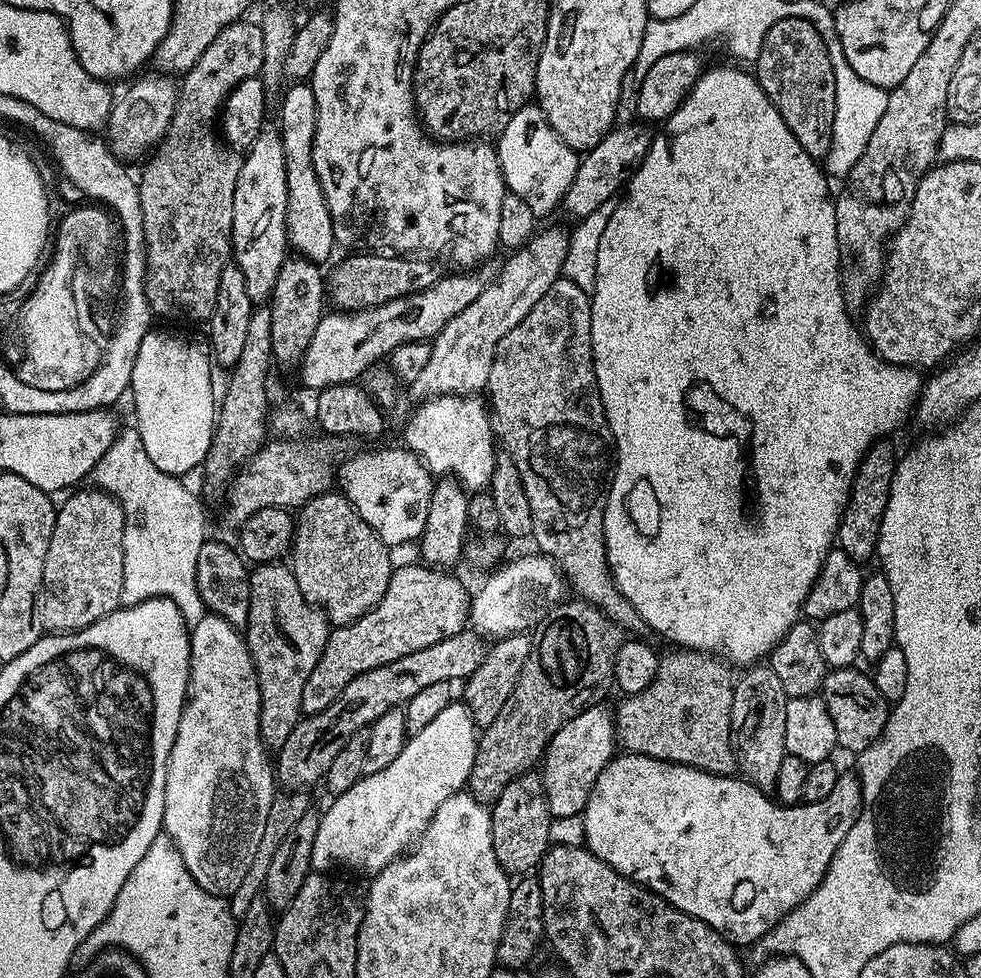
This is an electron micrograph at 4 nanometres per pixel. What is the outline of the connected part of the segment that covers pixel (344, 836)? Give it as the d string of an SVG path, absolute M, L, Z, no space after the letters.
M453 702L446 706L446 710L442 710L442 714L434 718L434 722L422 726L422 730L411 733L405 739L404 748L398 758L390 762L390 766L361 776L358 782L354 782L354 786L350 786L350 790L339 793L333 799L336 801L322 813L317 822L311 867L325 874L336 870L332 868L349 868L352 872L368 872L367 874L381 872L405 849L415 845L424 832L424 827L434 816L434 810L438 810L438 806L442 806L446 798L467 785L468 775L474 766L477 739L478 729L466 705Z

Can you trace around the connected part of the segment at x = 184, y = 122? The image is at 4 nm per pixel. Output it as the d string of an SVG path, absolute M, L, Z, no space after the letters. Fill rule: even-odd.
M241 18L227 24L218 38L206 46L198 62L179 81L172 122L156 150L160 152L153 151L147 157L148 165L138 176L144 231L144 293L157 317L204 322L214 310L220 271L230 256L234 186L240 160L232 160L232 152L219 135L208 135L236 84L261 75L263 37L259 23Z

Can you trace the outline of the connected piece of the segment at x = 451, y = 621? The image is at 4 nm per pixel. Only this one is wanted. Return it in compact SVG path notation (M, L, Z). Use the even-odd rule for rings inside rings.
M415 562L416 564L404 564L401 566L393 567L392 576L388 580L386 586L386 594L382 594L382 598L378 601L373 608L366 614L359 616L353 624L341 624L333 627L328 634L328 641L326 646L320 651L320 657L318 658L316 665L310 674L306 678L306 682L302 686L302 700L300 702L300 711L304 714L311 714L314 712L321 712L326 710L326 706L330 706L330 702L334 702L334 698L346 685L350 683L353 678L358 674L362 674L366 670L374 670L378 666L386 666L390 662L394 662L398 658L406 658L406 654L414 654L418 650L422 650L426 646L434 646L434 642L442 642L446 637L453 636L459 632L465 631L466 623L468 621L468 605L470 603L469 589L464 589L464 584L456 576L451 576L453 573L448 570L441 570L435 566L425 566L423 563Z

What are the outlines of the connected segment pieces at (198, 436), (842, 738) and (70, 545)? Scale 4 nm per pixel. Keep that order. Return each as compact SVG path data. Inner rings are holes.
M149 330L142 338L142 344L138 346L138 352L132 363L130 373L130 397L132 396L132 404L136 407L134 430L142 438L142 446L146 446L146 455L149 456L150 462L154 462L154 466L158 466L158 470L181 478L187 477L187 472L192 472L195 468L197 471L203 465L205 458L208 457L208 451L212 445L212 430L216 427L218 415L218 400L215 395L212 397L211 372L212 368L214 369L214 364L210 359L209 349L203 343L201 344L194 337L187 336L184 332L156 332L156 330Z
M859 667L833 668L825 675L822 699L834 722L836 743L841 749L859 754L869 748L884 732L890 711L889 701L885 700L873 677L868 672L859 672Z
M89 486L85 492L80 491L73 491L69 495L73 496L57 507L54 534L50 534L50 546L46 550L43 596L36 606L36 623L48 634L77 632L79 628L98 622L121 607L124 575L120 547L124 533L124 511L109 492L102 492L95 486Z

